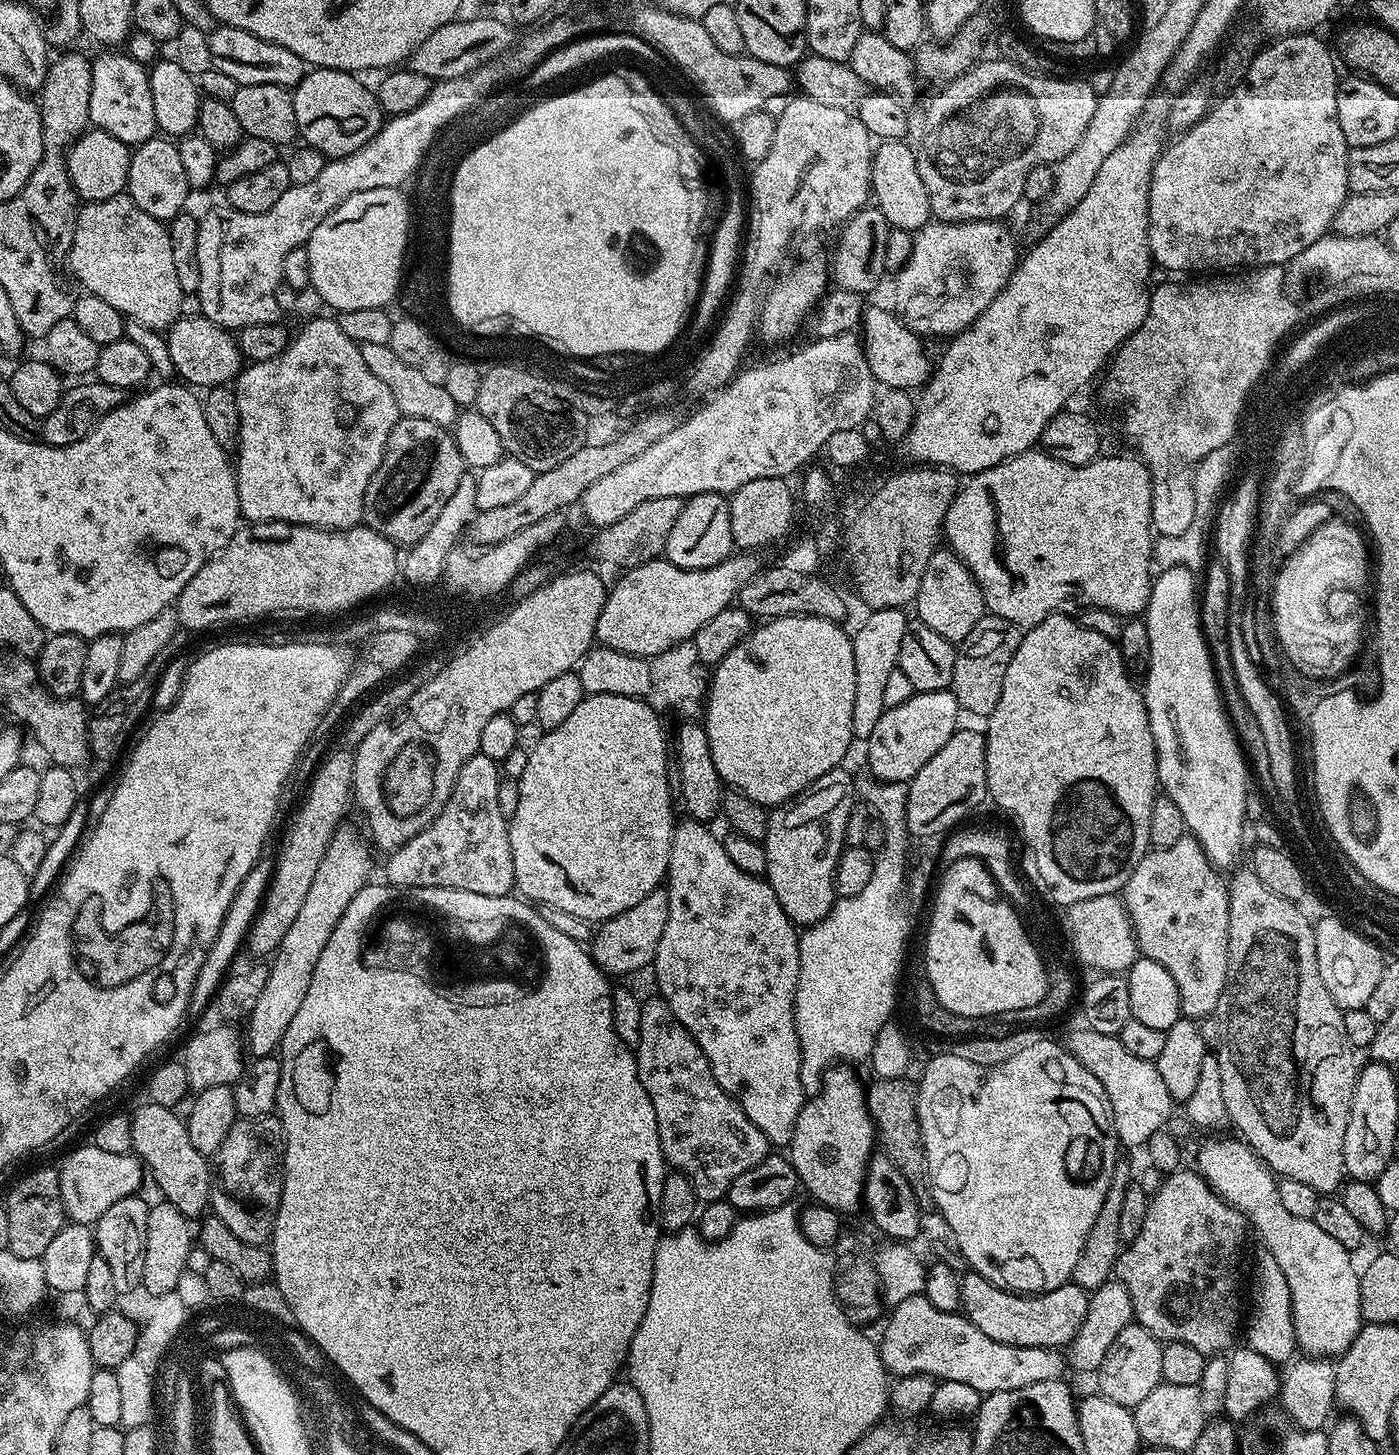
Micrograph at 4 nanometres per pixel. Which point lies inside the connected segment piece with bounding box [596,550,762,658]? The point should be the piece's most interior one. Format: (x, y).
(656, 606)

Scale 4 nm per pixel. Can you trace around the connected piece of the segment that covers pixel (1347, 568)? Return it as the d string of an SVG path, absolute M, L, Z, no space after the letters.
M1329 519L1327 523L1314 528L1308 536L1306 542L1312 546L1310 552L1301 546L1278 568L1270 593L1272 620L1287 663L1292 663L1304 676L1322 678L1330 672L1336 672L1337 668L1343 668L1344 660L1355 661L1359 657L1360 646L1365 643L1359 633L1364 575L1361 534L1360 528L1351 528L1344 520Z

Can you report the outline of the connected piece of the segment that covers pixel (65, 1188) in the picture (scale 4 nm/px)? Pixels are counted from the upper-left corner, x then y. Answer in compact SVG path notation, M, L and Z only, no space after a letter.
M95 1146L88 1148L76 1148L64 1160L64 1165L59 1165L60 1185L62 1186L62 1202L67 1219L74 1224L95 1225L98 1218L102 1218L102 1214L106 1210L110 1210L110 1206L114 1206L114 1202L119 1202L121 1198L137 1195L141 1191L140 1183L143 1182L144 1176L146 1180L146 1168L143 1163L135 1155L123 1152L122 1154L110 1154L106 1150L98 1150Z

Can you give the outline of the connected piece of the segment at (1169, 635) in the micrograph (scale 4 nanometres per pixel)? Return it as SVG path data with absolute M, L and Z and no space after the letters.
M1179 564L1173 568L1163 569L1163 571L1153 579L1148 605L1142 614L1144 625L1150 634L1150 662L1148 663L1148 675L1143 677L1142 680L1142 695L1144 697L1144 705L1148 711L1148 717L1150 718L1150 730L1154 734L1154 746L1156 747L1156 778L1159 787L1162 789L1163 795L1169 796L1174 802L1174 806L1178 806L1178 810L1182 810L1185 829L1190 833L1192 839L1197 840L1202 846L1202 850L1206 854L1206 858L1209 862L1212 863L1217 870L1225 870L1224 868L1229 867L1228 869L1231 869L1233 865L1237 863L1235 860L1239 858L1240 847L1244 844L1246 800L1250 793L1250 787L1248 787L1248 780L1250 784L1250 768L1246 763L1245 753L1242 751L1242 748L1240 752L1240 744L1236 741L1235 734L1232 733L1232 724L1228 721L1230 716L1224 707L1224 701L1214 671L1213 657L1201 628L1200 608L1196 599L1198 594L1198 582L1195 582L1194 576L1195 573L1193 569L1183 567Z

